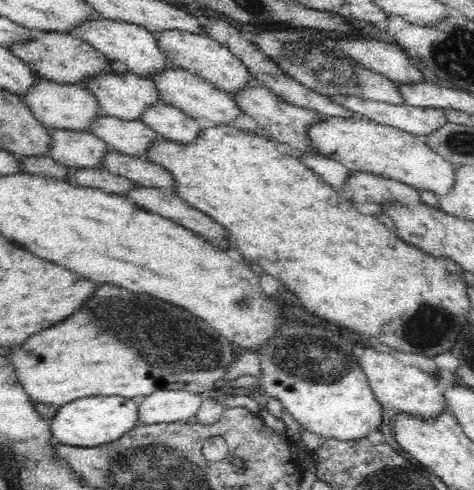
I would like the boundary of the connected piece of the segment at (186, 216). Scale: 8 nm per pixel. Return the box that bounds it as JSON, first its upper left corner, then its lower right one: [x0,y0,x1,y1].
[122,186,227,246]

